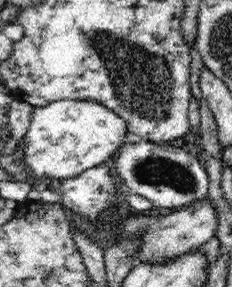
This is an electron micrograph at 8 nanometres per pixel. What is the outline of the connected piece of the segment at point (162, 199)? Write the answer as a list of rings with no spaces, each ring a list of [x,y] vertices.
[[[129,138],[115,155],[114,169],[119,182],[129,187],[134,195],[141,195],[155,207],[189,207],[195,202],[207,200],[208,173],[196,153],[187,153],[168,143],[153,143]]]

